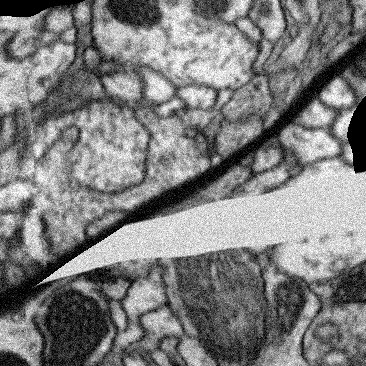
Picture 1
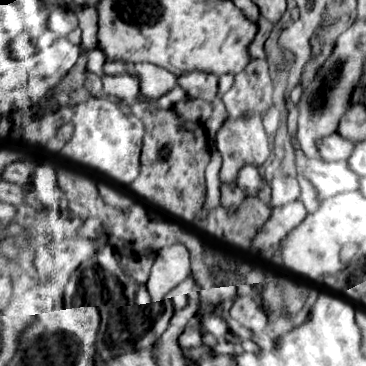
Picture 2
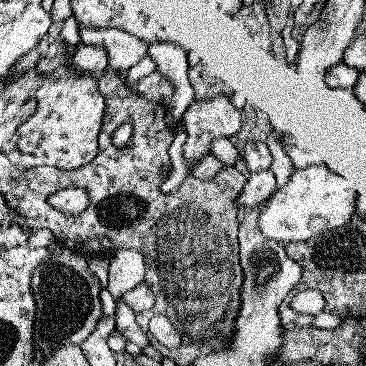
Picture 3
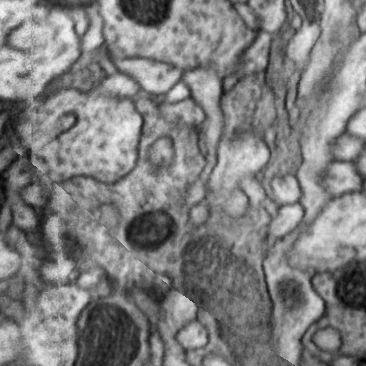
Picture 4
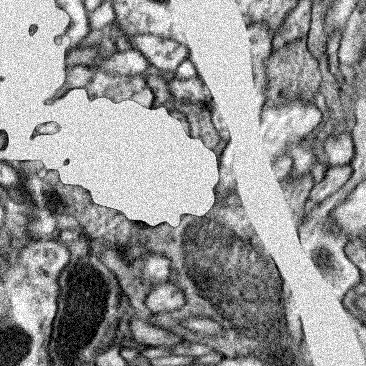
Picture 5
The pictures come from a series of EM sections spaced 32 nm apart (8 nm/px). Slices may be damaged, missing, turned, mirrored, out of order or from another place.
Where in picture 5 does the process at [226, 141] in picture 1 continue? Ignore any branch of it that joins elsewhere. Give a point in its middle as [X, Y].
[283, 127]

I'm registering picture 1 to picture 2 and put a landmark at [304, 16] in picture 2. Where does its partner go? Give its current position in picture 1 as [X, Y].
[301, 32]

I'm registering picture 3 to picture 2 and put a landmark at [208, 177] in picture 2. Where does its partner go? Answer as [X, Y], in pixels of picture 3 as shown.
[175, 151]

